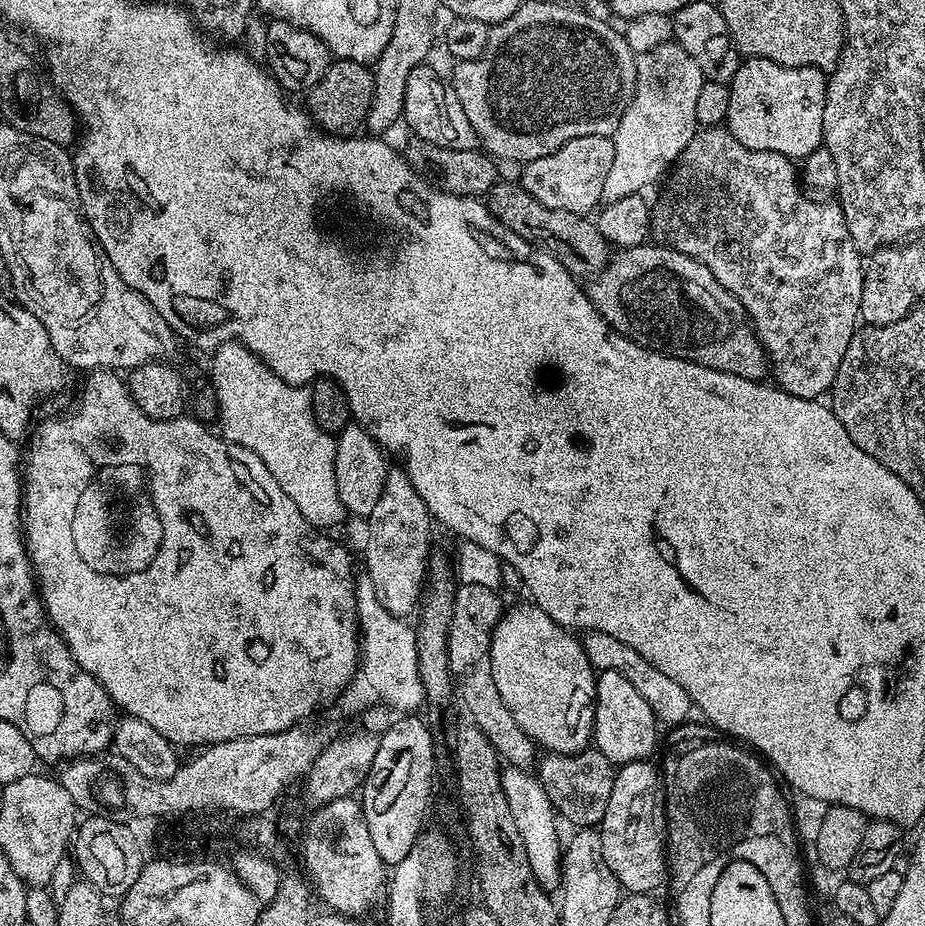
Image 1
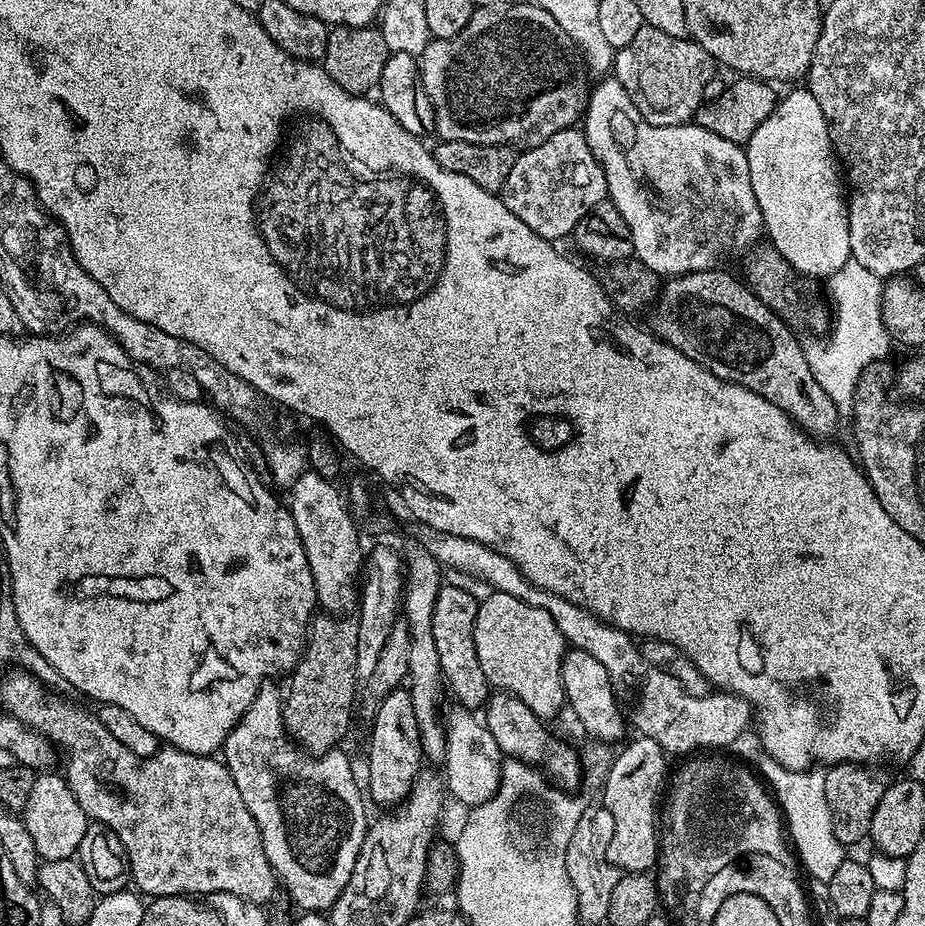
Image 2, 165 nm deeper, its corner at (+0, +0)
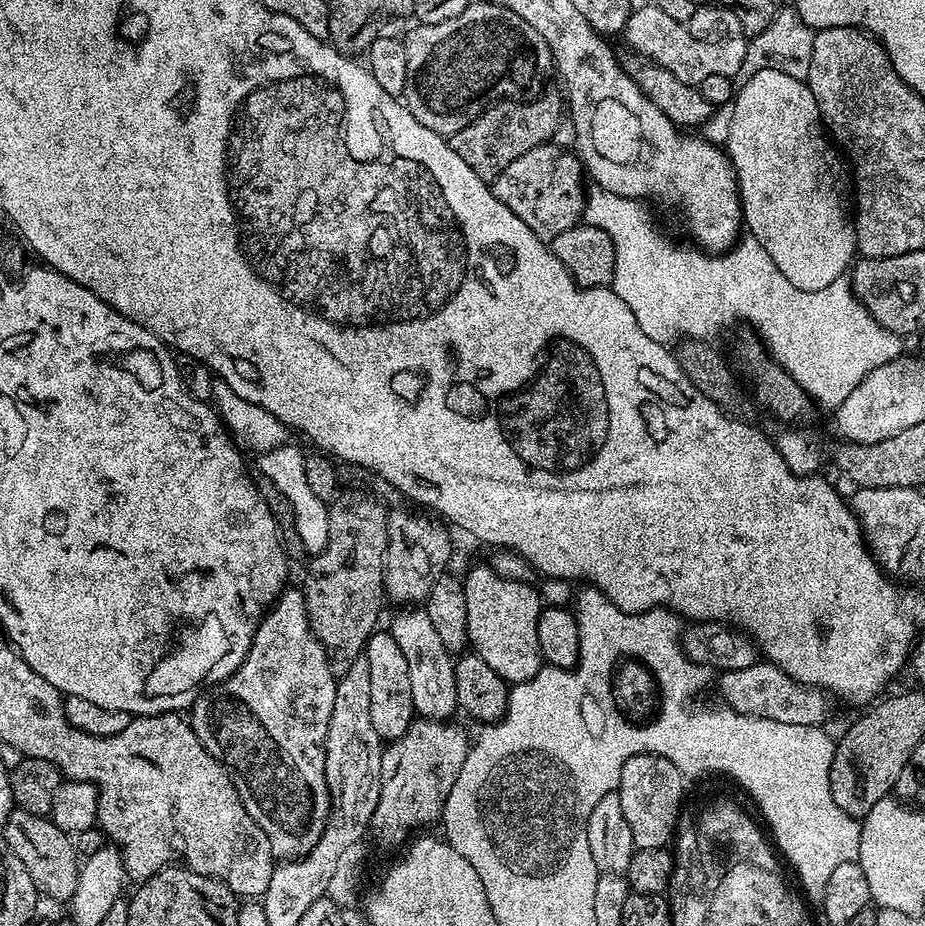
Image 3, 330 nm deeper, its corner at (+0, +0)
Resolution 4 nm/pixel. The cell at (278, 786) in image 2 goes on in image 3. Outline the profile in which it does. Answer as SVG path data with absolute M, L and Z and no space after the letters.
M285 587L276 603L265 611L260 625L256 628L251 653L247 656L246 662L232 675L232 680L228 681L228 684L223 688L213 692L212 698L201 700L200 704L197 704L196 713L190 718L194 734L198 734L202 746L206 746L206 750L215 760L219 760L230 774L230 778L234 782L246 810L250 810L250 818L254 818L254 822L258 822L258 826L262 826L266 838L270 838L273 857L279 858L281 861L295 860L305 856L322 838L324 827L328 824L328 813L332 810L332 795L330 795L326 786L326 770L324 769L324 763L326 762L326 730L330 722L330 713L334 710L334 690L338 679L332 673L332 666L328 662L328 651L321 646L316 635L312 633L312 627L308 621L308 611L304 605L304 593L299 587L292 587Z

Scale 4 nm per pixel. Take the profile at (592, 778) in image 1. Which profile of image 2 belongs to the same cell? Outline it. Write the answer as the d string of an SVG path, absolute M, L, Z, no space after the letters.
M493 691L482 709L482 719L490 734L494 734L494 742L498 742L505 757L520 760L523 764L539 766L553 784L565 790L576 790L579 786L581 753L576 753L566 741L550 736L544 729L545 721L535 716L526 706L526 702L522 702L522 698L514 698L514 694L509 692Z

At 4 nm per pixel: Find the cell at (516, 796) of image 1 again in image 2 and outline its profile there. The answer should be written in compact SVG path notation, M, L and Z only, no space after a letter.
M453 707L453 712L447 714L447 736L445 758L442 763L442 775L446 781L447 791L456 800L461 800L467 806L475 806L491 798L498 790L500 785L500 769L502 767L502 753L498 742L494 742L494 734L490 734L490 730L485 726L483 719L478 718L475 711Z

